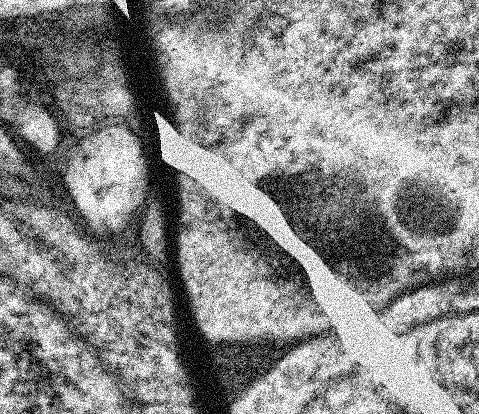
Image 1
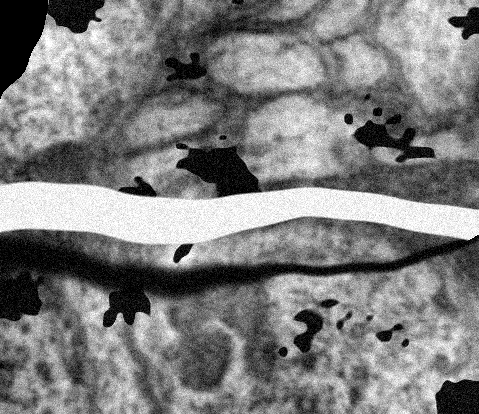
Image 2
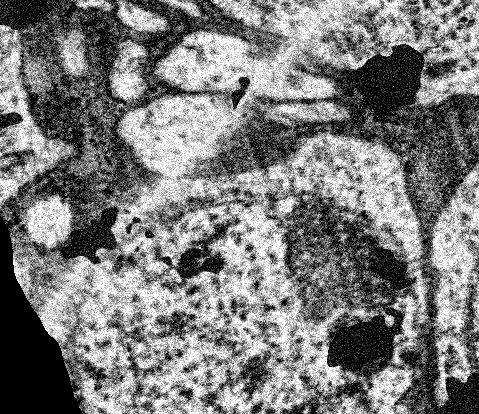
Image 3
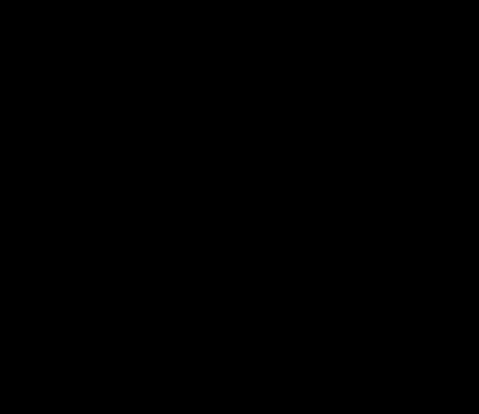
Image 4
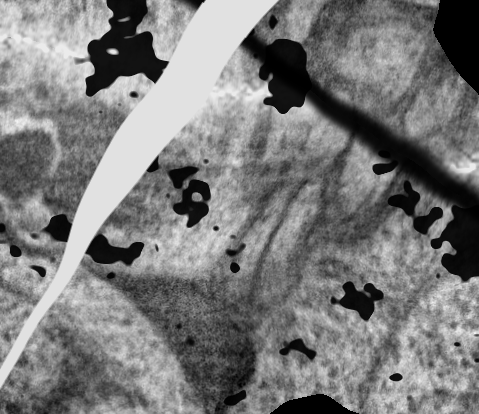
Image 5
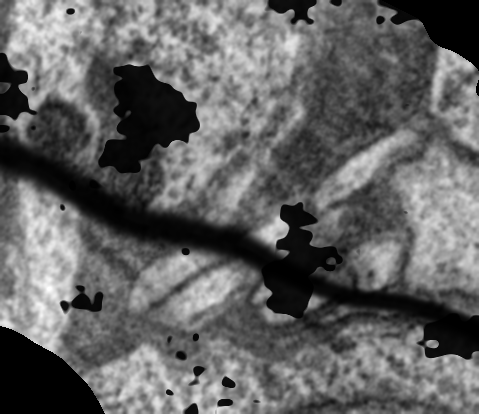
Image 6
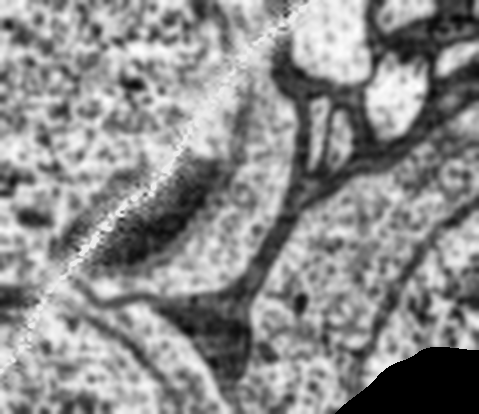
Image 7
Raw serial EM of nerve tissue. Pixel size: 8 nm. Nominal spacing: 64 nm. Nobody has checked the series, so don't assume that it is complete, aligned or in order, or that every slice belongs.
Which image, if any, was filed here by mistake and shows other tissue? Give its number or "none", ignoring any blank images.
none

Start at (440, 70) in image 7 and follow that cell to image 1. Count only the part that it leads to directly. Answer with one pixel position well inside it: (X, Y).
(30, 120)

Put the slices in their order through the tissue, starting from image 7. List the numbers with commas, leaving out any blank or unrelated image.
7, 1, 3, 5, 2, 6

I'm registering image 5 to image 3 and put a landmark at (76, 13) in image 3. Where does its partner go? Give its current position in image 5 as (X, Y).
(418, 74)

